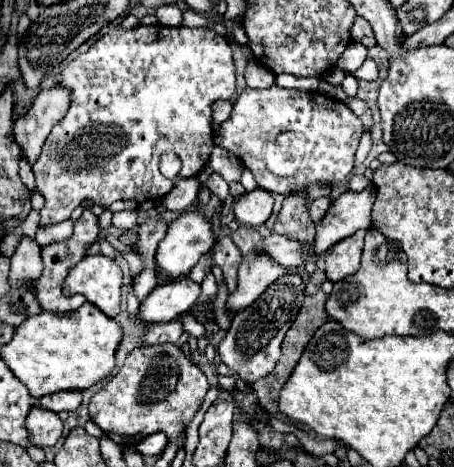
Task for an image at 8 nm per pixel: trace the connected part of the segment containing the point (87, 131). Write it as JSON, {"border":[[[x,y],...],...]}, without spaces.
{"border":[[[112,26],[96,44],[90,46],[88,52],[76,56],[70,64],[66,64],[60,72],[60,80],[58,84],[66,90],[70,90],[70,108],[66,112],[66,116],[52,128],[52,132],[48,134],[44,146],[42,146],[42,154],[38,158],[38,162],[32,166],[32,172],[36,176],[36,184],[38,184],[38,192],[44,196],[46,204],[40,210],[40,226],[50,226],[50,224],[58,224],[62,220],[68,220],[72,210],[80,206],[82,200],[92,200],[94,204],[100,204],[102,208],[110,208],[112,202],[116,200],[134,200],[138,204],[146,202],[146,200],[160,200],[164,198],[176,184],[176,180],[166,180],[160,170],[158,170],[158,162],[160,156],[164,152],[174,152],[178,154],[178,158],[182,160],[182,170],[178,174],[178,178],[192,178],[198,176],[200,170],[208,164],[212,146],[214,146],[214,130],[212,130],[212,102],[220,100],[220,98],[230,98],[236,92],[236,74],[234,74],[234,62],[232,62],[232,48],[230,42],[216,34],[210,28],[168,28],[168,26],[138,26],[132,30],[120,28],[120,26]]]}

